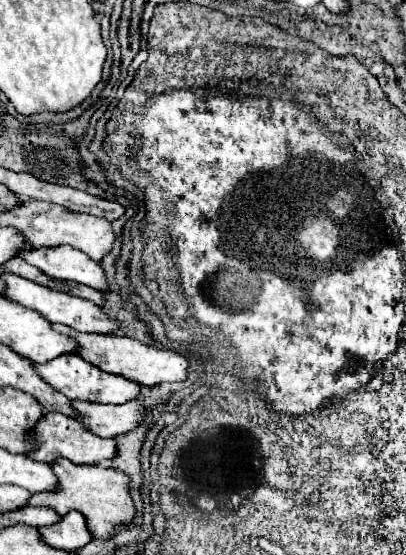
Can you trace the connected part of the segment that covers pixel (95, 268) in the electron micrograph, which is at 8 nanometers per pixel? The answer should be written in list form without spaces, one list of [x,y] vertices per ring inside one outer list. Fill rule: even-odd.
[[[52,247],[52,249],[24,249],[20,257],[38,267],[48,277],[54,277],[58,281],[74,281],[80,285],[94,287],[98,291],[106,289],[106,279],[102,267],[88,259],[86,253],[80,253],[72,247]]]

